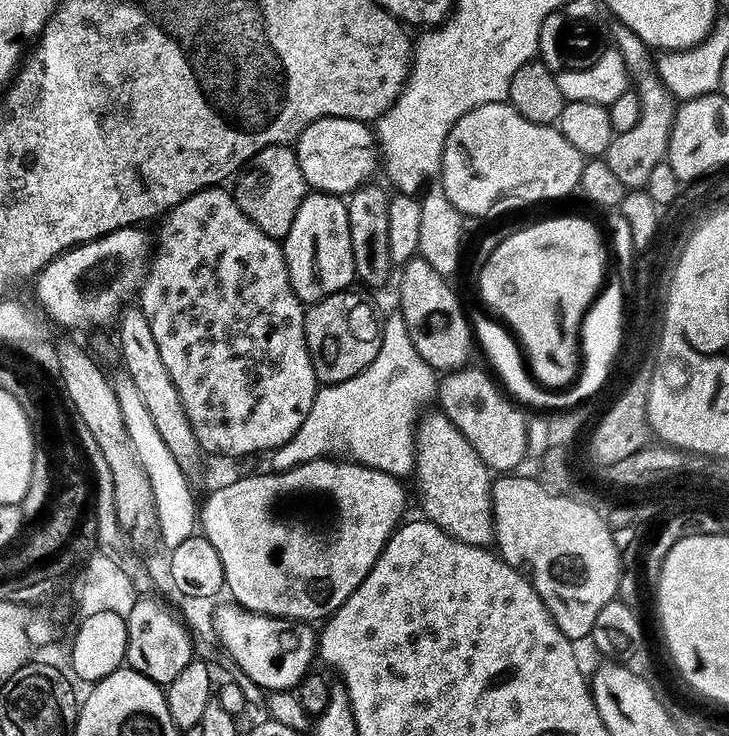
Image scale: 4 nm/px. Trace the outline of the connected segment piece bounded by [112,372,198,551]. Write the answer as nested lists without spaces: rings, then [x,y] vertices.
[[[120,372],[117,378],[113,379],[113,387],[122,408],[124,424],[128,430],[130,440],[134,444],[134,450],[139,458],[139,462],[148,476],[150,488],[154,496],[156,516],[157,516],[157,535],[167,551],[172,551],[179,543],[186,538],[195,535],[198,526],[198,504],[194,502],[195,493],[182,472],[178,463],[174,460],[168,446],[162,440],[160,432],[156,430],[154,421],[146,410],[142,396],[134,385],[134,380],[125,372]]]

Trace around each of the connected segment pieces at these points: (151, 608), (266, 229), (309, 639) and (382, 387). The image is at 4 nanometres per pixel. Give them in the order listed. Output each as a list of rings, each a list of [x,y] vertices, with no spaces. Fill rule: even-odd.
[[[141,595],[126,612],[126,664],[138,670],[138,674],[146,674],[146,678],[156,684],[167,686],[193,660],[192,636],[187,626],[162,601],[152,599],[151,595]]]
[[[271,144],[253,156],[250,163],[235,177],[234,195],[236,204],[272,240],[283,242],[286,234],[290,234],[290,225],[294,222],[294,214],[298,214],[298,206],[302,206],[304,197],[310,189],[302,174],[302,166],[298,166],[295,147],[286,144]]]
[[[227,602],[212,616],[212,628],[228,656],[260,688],[268,692],[287,692],[295,689],[313,667],[312,656],[318,652],[318,636],[308,622],[282,620],[278,616],[263,616]]]
[[[394,314],[382,324],[381,348],[377,357],[364,370],[354,374],[352,378],[337,384],[325,384],[317,387],[316,397],[310,406],[310,414],[306,414],[306,422],[296,432],[292,440],[288,440],[278,449],[292,464],[305,464],[311,460],[327,457],[329,454],[345,452],[357,464],[365,464],[367,468],[377,468],[388,472],[391,476],[407,477],[416,463],[416,430],[427,404],[437,399],[438,376],[433,368],[426,364],[411,344],[410,334],[400,314]]]

